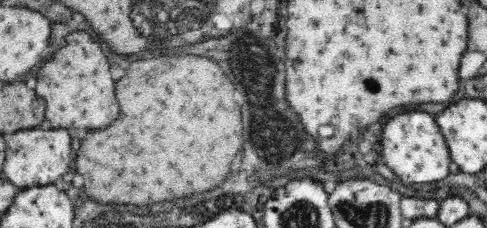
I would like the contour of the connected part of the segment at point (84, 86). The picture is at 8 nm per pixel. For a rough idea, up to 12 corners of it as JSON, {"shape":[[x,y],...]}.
{"shape":[[65,36],[39,70],[53,128],[105,128],[119,118],[101,44]]}

